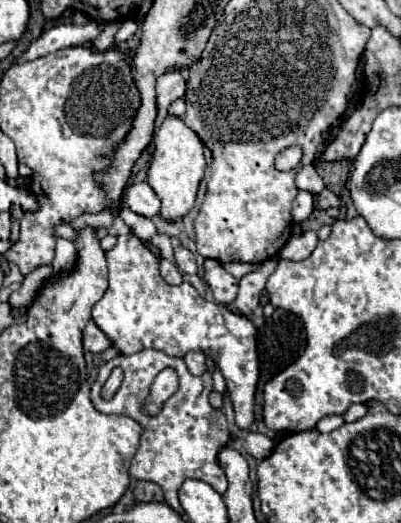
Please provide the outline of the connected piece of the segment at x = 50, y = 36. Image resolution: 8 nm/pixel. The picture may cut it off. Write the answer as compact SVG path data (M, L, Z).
M92 21L88 25L58 25L48 31L44 31L18 59L16 63L28 63L38 57L44 57L48 53L72 47L72 45L84 45L94 41L102 33L102 25Z

